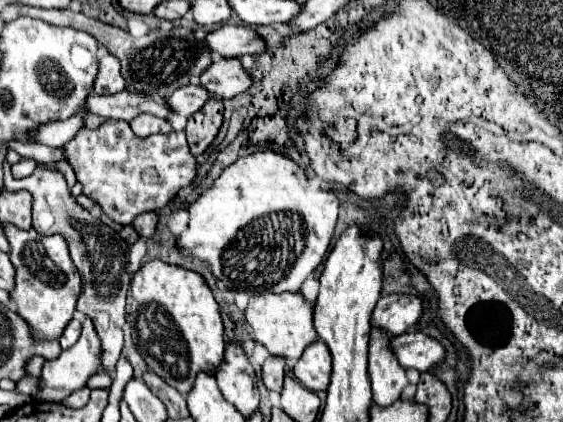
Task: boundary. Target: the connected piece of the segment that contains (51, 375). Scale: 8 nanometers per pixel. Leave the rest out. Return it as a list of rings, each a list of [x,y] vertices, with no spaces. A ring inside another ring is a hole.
[[[85,318],[83,320],[83,332],[81,332],[81,338],[77,340],[77,344],[67,348],[67,350],[63,350],[59,358],[45,362],[43,372],[41,372],[43,388],[33,398],[41,400],[41,402],[61,402],[69,394],[85,388],[87,378],[91,378],[91,374],[95,374],[95,372],[99,372],[103,368],[101,356],[103,356],[103,348],[99,346],[99,336],[95,334],[95,326],[91,322],[91,318]]]

